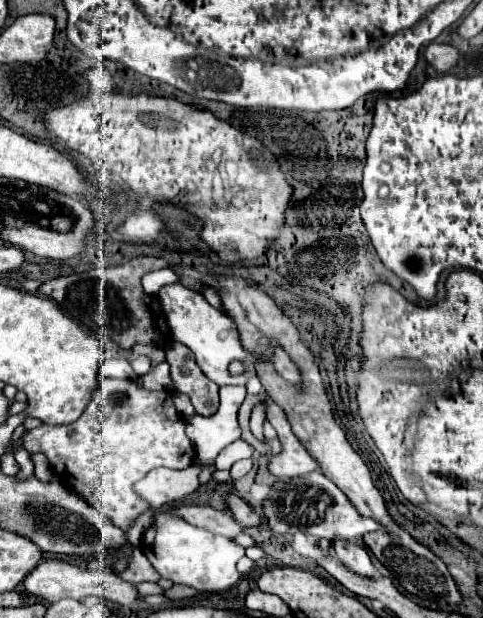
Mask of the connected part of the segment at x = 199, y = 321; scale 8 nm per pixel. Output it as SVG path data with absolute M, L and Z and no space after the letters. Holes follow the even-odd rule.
M177 283L177 285L165 285L159 291L159 301L163 303L163 311L171 327L171 337L195 353L199 367L211 381L215 381L217 385L245 385L255 375L255 359L251 359L251 355L243 351L237 325L221 311L211 307L203 295L189 291L187 287ZM231 361L241 361L245 365L245 371L237 377L231 375L229 373Z

